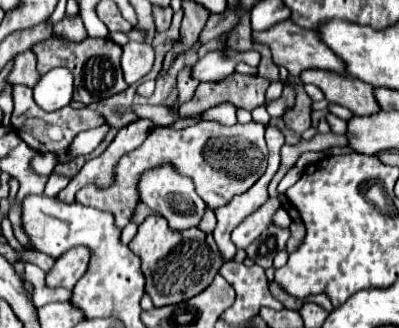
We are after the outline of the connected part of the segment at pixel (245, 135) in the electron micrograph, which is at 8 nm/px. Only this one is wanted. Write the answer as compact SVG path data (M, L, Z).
M199 121L197 125L191 125L181 131L169 127L155 127L141 147L137 147L119 161L117 181L111 187L83 187L77 191L75 201L95 209L111 211L115 217L115 225L123 229L131 221L135 207L139 203L137 183L141 179L141 173L169 163L179 175L193 179L197 195L209 205L209 209L217 209L221 205L227 205L235 195L245 193L265 173L267 145L263 133L265 125L253 121L245 125L237 123L231 127L217 121Z

